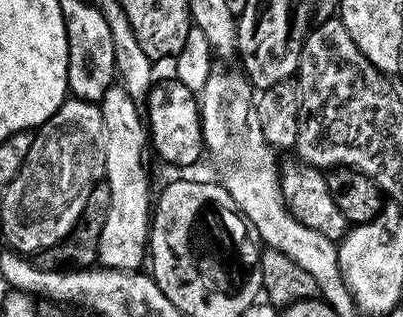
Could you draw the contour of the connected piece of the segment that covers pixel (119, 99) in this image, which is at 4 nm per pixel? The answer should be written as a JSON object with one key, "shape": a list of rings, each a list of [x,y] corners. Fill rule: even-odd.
{"shape":[[[121,85],[110,87],[100,106],[106,130],[104,186],[112,193],[112,205],[108,205],[108,221],[104,221],[104,233],[100,233],[98,263],[114,271],[137,271],[148,259],[152,220],[150,171],[146,168],[148,127],[139,100],[130,96]]]}

